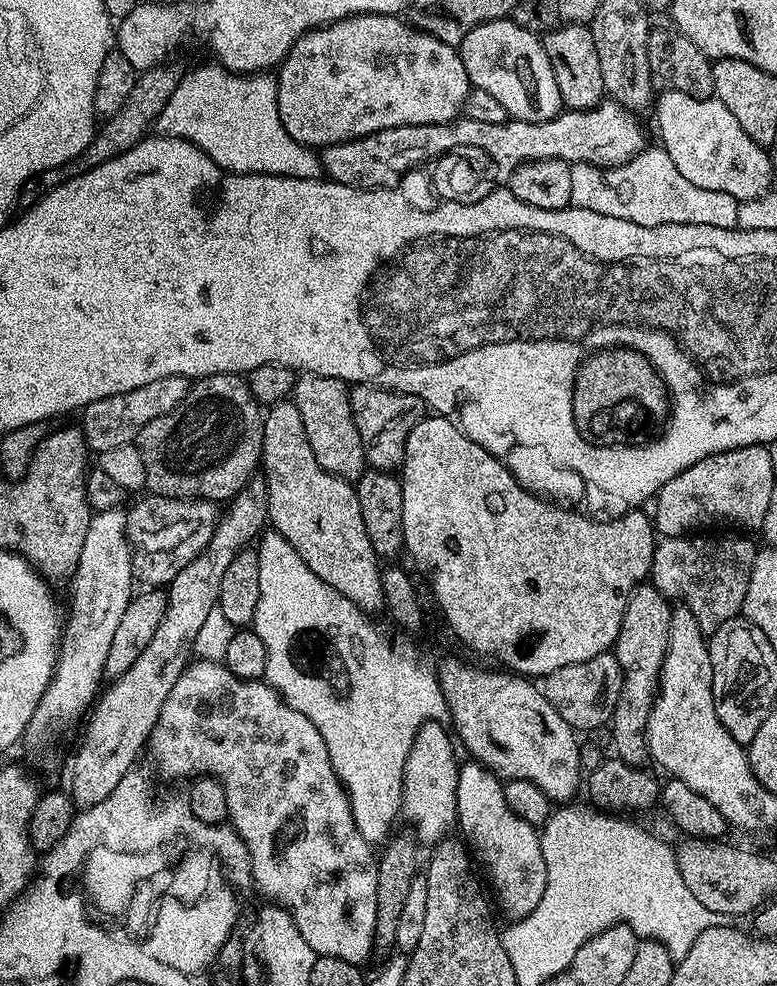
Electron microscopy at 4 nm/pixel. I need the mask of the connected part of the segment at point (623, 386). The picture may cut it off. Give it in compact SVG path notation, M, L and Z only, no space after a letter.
M613 346L585 356L576 371L572 413L578 434L600 448L647 442L667 425L670 393L665 377L635 346Z

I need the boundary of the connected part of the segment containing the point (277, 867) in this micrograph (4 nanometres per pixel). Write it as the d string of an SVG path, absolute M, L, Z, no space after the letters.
M196 658L185 668L184 673L174 682L174 690L170 690L170 698L162 706L162 714L158 714L158 722L150 734L146 745L147 755L152 755L156 768L168 780L184 780L201 776L211 776L221 784L222 790L226 790L226 806L228 807L227 819L231 827L242 838L242 842L248 851L248 857L252 863L252 882L257 893L265 896L265 901L273 905L285 908L292 921L298 926L302 938L317 956L333 956L342 958L351 964L363 965L364 959L373 955L374 949L374 922L376 921L376 895L378 894L378 874L376 873L377 857L374 855L373 845L362 838L358 826L354 822L352 807L348 801L348 794L344 791L344 785L336 776L334 766L330 762L330 754L326 750L326 742L322 734L298 710L294 710L284 701L284 697L263 679L243 680L235 677L228 668L218 660L206 660Z

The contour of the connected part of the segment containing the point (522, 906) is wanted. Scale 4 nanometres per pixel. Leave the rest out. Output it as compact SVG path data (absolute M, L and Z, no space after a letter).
M475 762L460 764L460 777L458 778L458 806L456 807L456 822L459 835L468 846L468 851L474 857L475 863L484 867L492 888L496 891L494 904L509 921L515 922L526 918L542 902L542 894L546 894L546 858L542 858L539 831L530 822L522 822L510 806L506 806L504 784L500 777L485 768L483 764Z

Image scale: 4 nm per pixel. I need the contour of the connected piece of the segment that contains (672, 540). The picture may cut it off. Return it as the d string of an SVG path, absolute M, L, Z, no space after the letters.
M704 534L663 537L654 550L650 582L664 596L681 596L683 607L694 614L701 630L711 634L722 626L722 622L741 615L758 544L747 540L744 534L700 535Z

